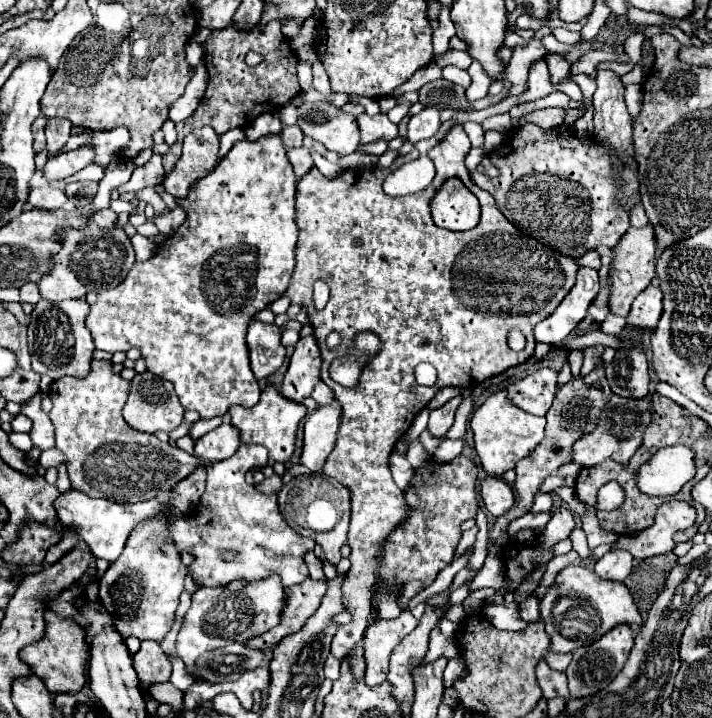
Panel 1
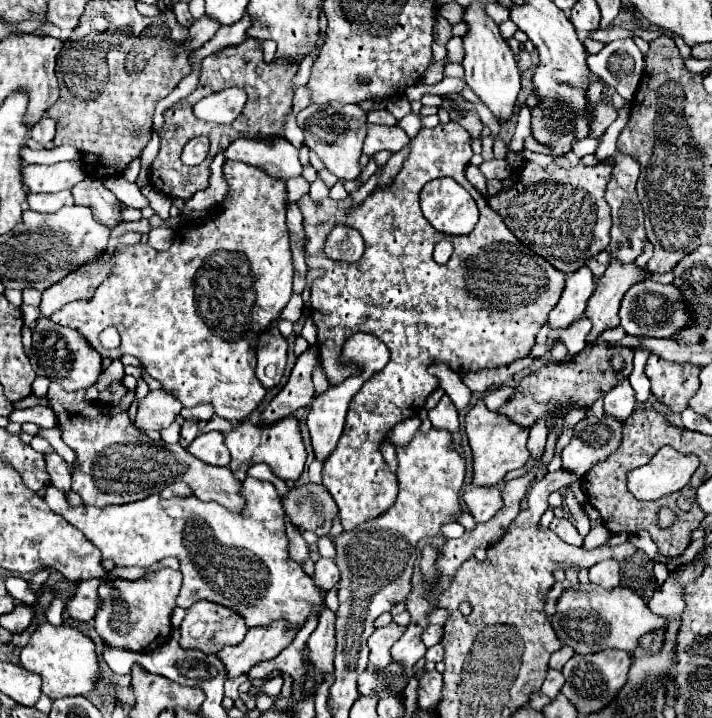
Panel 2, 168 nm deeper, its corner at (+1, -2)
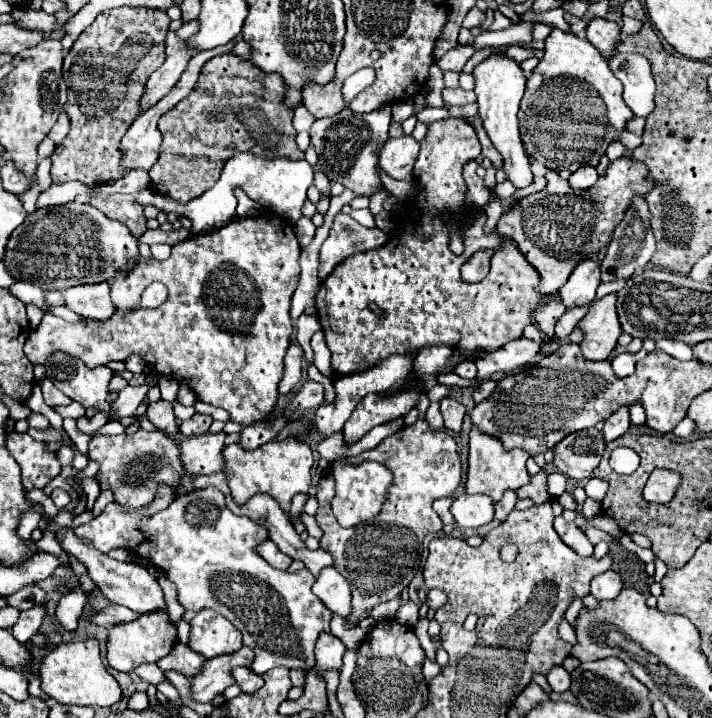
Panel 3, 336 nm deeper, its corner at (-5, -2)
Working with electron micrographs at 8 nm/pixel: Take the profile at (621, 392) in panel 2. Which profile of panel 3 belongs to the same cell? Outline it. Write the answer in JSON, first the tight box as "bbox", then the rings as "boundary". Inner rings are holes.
{"bbox":[602,408,630,442],"boundary":[[[620,408],[618,412],[614,412],[614,414],[604,422],[604,428],[602,428],[604,442],[612,442],[612,440],[620,438],[622,434],[628,432],[628,428],[630,428],[628,408]]]}

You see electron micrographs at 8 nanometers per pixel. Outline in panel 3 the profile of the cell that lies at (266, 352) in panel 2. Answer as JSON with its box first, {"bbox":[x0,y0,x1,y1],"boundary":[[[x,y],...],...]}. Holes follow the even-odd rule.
{"bbox":[280,344,304,396],"boundary":[[[290,344],[286,358],[284,358],[284,378],[280,382],[280,394],[286,396],[286,394],[292,392],[292,388],[302,378],[302,368],[304,368],[302,348],[298,344]]]}

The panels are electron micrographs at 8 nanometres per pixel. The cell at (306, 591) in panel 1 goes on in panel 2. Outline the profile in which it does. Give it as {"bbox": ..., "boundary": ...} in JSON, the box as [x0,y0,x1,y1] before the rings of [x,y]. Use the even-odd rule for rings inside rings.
{"bbox":[218,620,298,678],"boundary":[[[274,620],[268,626],[250,628],[246,640],[236,646],[226,646],[218,652],[228,668],[228,678],[246,674],[252,666],[276,658],[294,640],[298,628],[288,628],[286,620]]]}

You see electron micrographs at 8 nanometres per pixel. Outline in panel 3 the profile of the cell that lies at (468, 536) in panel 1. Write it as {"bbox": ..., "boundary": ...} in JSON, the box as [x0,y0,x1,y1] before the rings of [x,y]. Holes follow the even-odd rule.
{"bbox":[434,498,454,524],"boundary":[[[452,498],[434,500],[434,512],[442,518],[444,524],[454,524],[454,518],[450,516],[450,504],[452,504]]]}

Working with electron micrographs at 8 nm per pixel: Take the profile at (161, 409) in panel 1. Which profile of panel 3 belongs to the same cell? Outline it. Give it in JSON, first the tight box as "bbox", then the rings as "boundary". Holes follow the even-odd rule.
{"bbox":[148,400,180,438],"boundary":[[[158,400],[158,402],[148,404],[148,418],[156,426],[156,430],[164,432],[166,436],[176,438],[180,434],[178,432],[178,424],[176,424],[176,416],[174,416],[172,402]]]}

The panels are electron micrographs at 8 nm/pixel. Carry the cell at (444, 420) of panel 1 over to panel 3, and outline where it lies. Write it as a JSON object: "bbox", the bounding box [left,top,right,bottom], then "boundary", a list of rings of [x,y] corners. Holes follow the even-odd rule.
{"bbox":[440,398,466,432],"boundary":[[[444,398],[442,402],[440,402],[440,412],[442,412],[442,416],[444,416],[444,426],[448,428],[448,430],[452,430],[452,432],[460,432],[460,428],[462,428],[462,420],[464,420],[464,416],[466,416],[466,406],[464,404],[460,404],[458,400],[454,400],[454,398]]]}

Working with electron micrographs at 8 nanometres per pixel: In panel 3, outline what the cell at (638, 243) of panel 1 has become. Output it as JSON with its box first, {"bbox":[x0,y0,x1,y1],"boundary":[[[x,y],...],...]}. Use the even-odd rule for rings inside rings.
{"bbox":[578,294,622,360],"boundary":[[[616,294],[594,300],[590,312],[580,320],[578,328],[584,338],[580,342],[586,360],[606,360],[616,348],[616,340],[622,334],[616,314]]]}

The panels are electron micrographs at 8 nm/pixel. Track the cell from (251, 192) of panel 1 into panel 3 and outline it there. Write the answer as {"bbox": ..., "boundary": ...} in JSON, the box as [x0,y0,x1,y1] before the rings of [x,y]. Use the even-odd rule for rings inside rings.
{"bbox":[24,216,300,426],"boundary":[[[274,216],[236,218],[216,232],[192,236],[174,244],[170,258],[164,262],[146,262],[140,258],[138,268],[134,268],[130,276],[120,276],[112,284],[110,296],[118,306],[112,320],[70,324],[54,314],[46,314],[38,330],[30,332],[24,344],[24,354],[36,366],[46,364],[52,354],[64,352],[80,358],[88,368],[96,368],[112,360],[126,360],[130,354],[138,354],[156,374],[180,380],[190,386],[202,402],[220,406],[230,412],[234,422],[250,426],[268,418],[278,402],[278,384],[284,376],[284,354],[294,330],[290,320],[290,300],[300,278],[298,258],[300,244],[290,222]],[[156,280],[166,284],[168,300],[152,310],[136,308],[144,288]]]}

